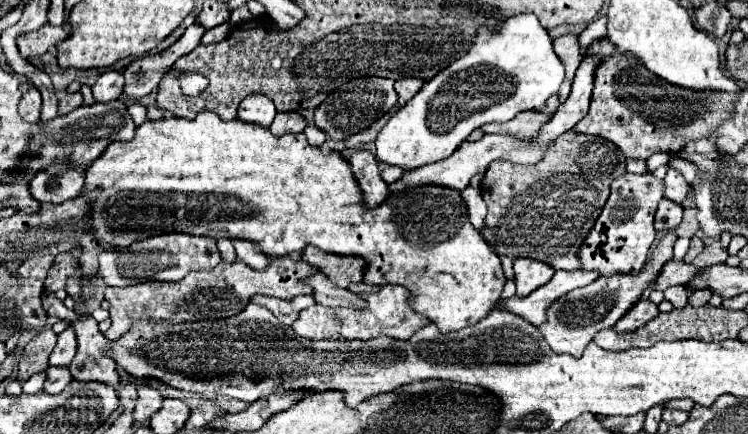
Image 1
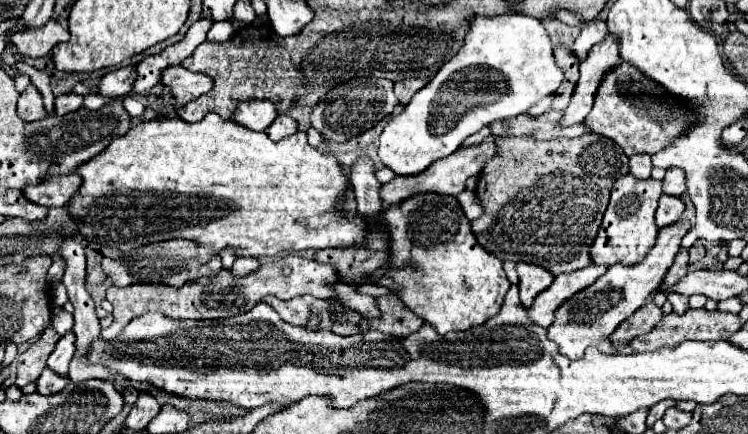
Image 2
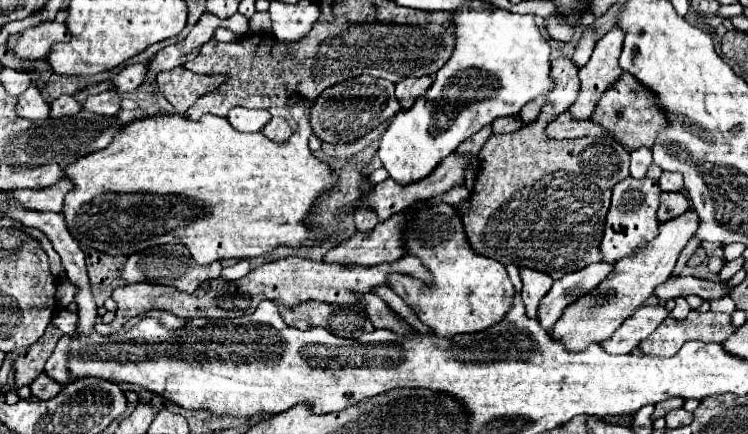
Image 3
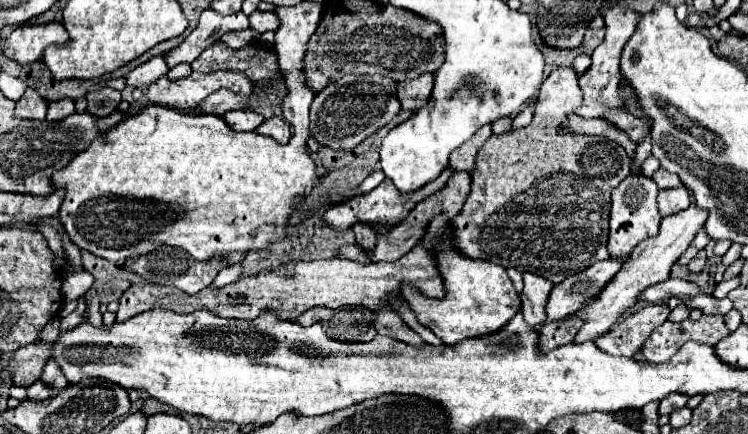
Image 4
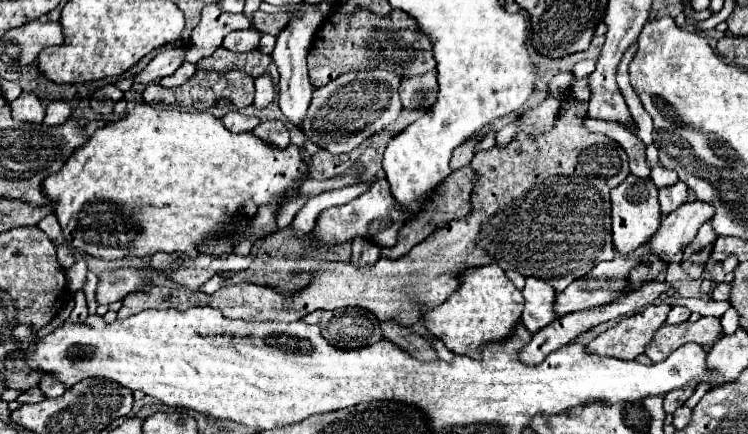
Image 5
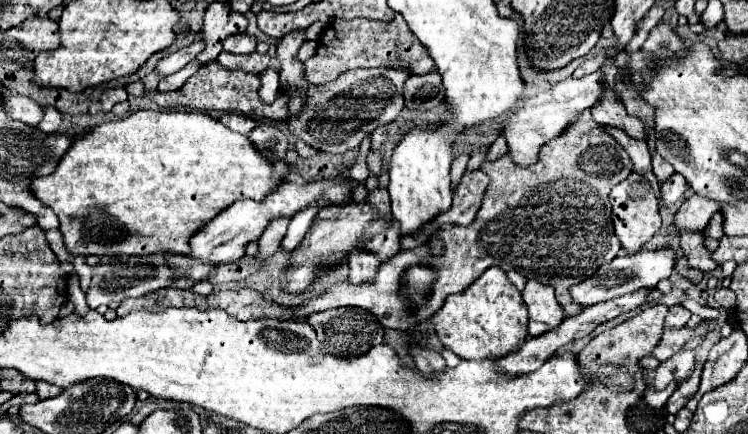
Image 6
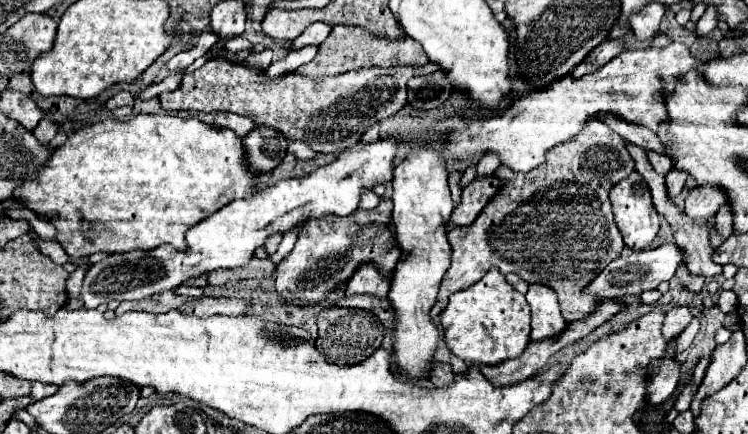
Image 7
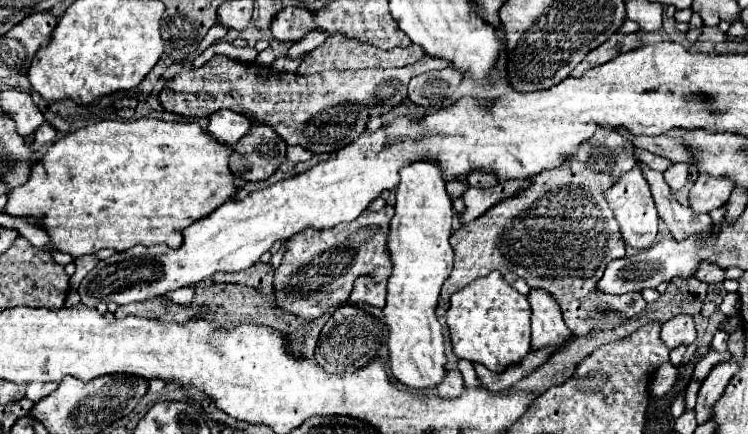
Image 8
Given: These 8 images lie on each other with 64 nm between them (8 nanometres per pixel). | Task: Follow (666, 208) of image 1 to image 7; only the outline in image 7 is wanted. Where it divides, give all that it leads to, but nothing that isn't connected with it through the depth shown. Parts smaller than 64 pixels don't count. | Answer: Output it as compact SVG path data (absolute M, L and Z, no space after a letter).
M672 170L668 176L666 176L666 192L670 198L678 196L682 190L684 190L684 182L686 182L688 174L686 172L680 172L680 170Z

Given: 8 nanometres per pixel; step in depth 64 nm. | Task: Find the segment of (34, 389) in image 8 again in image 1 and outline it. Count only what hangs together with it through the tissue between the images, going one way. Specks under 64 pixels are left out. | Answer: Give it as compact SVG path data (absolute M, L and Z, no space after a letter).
M66 328L58 334L58 344L50 354L52 366L70 366L70 360L76 356L76 332L74 328Z

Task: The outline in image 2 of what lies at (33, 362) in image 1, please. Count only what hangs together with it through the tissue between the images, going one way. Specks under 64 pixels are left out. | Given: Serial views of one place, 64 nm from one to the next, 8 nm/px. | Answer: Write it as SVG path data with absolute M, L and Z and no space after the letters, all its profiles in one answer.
M48 326L40 338L30 344L30 348L20 356L20 364L18 364L18 378L16 378L16 386L22 388L34 380L38 380L38 376L42 374L42 370L46 368L46 360L50 356L50 352L54 350L56 342L58 342L58 332Z

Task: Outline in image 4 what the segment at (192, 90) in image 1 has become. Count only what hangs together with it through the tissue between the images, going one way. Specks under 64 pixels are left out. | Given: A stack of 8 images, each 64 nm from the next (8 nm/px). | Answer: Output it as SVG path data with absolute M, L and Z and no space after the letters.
M192 72L190 76L178 80L170 80L164 74L150 84L146 100L176 110L194 110L208 94L212 94L218 88L230 88L234 92L248 94L252 90L252 84L240 72L212 72L212 74Z

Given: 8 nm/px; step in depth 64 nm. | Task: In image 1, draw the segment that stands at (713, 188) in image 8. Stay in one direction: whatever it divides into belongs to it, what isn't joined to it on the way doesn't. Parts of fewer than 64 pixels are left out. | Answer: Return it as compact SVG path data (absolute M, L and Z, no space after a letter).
M668 232L660 238L658 246L654 248L652 254L652 262L646 264L640 274L634 276L626 276L626 274L616 274L610 278L596 278L592 284L576 288L574 292L568 292L566 296L560 296L558 300L554 300L550 304L550 308L546 308L546 322L536 326L544 340L550 344L550 348L558 354L572 354L572 356L582 356L586 344L594 338L596 332L614 326L620 316L642 296L642 292L646 290L646 286L650 282L656 280L658 272L662 270L662 266L672 258L672 248L676 242L676 234Z

